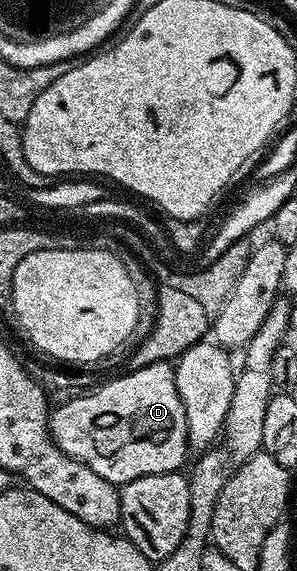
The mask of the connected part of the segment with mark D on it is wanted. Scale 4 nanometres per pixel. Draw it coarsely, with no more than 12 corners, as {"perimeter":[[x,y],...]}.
{"perimeter":[[168,360],[52,410],[64,453],[118,487],[191,450]]}

